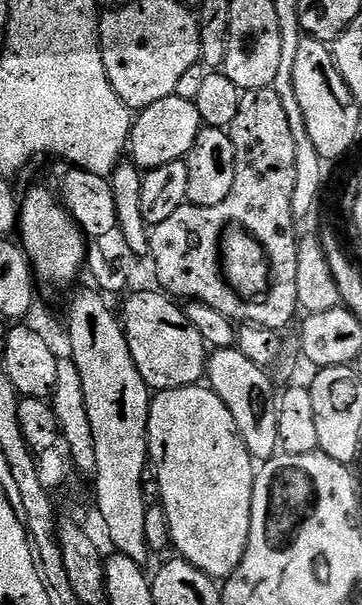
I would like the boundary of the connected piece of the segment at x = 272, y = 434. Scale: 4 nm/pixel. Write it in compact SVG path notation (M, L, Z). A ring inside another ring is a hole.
M237 347L219 348L208 360L209 387L221 398L224 406L228 406L228 410L238 427L238 434L242 437L242 445L248 449L251 457L258 462L274 459L280 448L278 442L279 397L276 395L276 392L274 396L274 384L270 381L270 374L267 369L256 366L256 362L248 359L246 355L238 351Z

